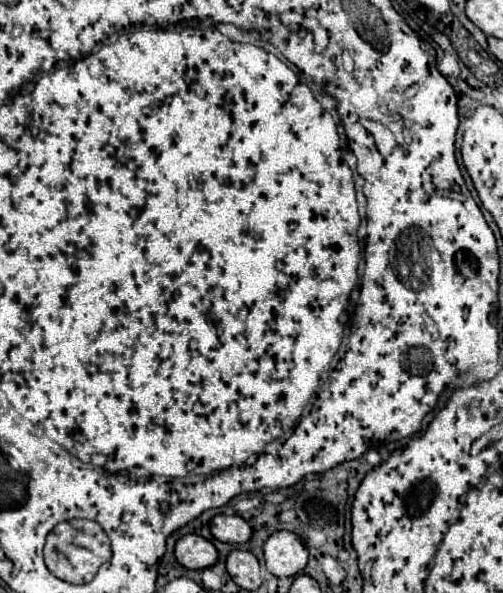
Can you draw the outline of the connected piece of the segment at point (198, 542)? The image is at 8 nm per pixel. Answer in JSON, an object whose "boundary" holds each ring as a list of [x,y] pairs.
{"boundary":[[[185,534],[175,544],[175,558],[185,568],[207,568],[217,560],[215,546],[197,534]]]}

